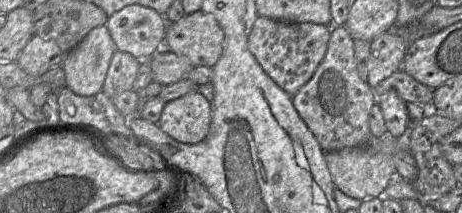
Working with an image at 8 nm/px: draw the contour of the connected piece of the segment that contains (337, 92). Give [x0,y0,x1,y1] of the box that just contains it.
[292,25,377,152]

